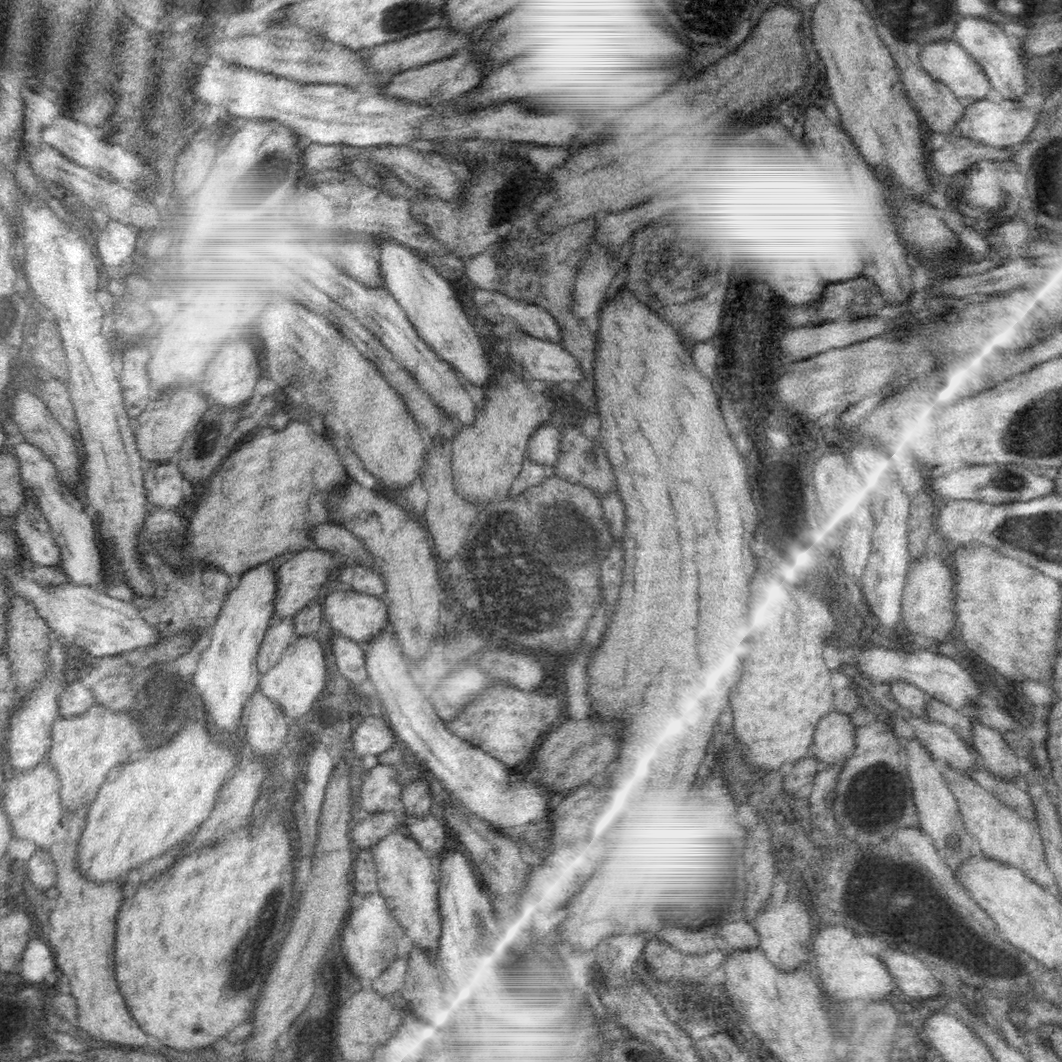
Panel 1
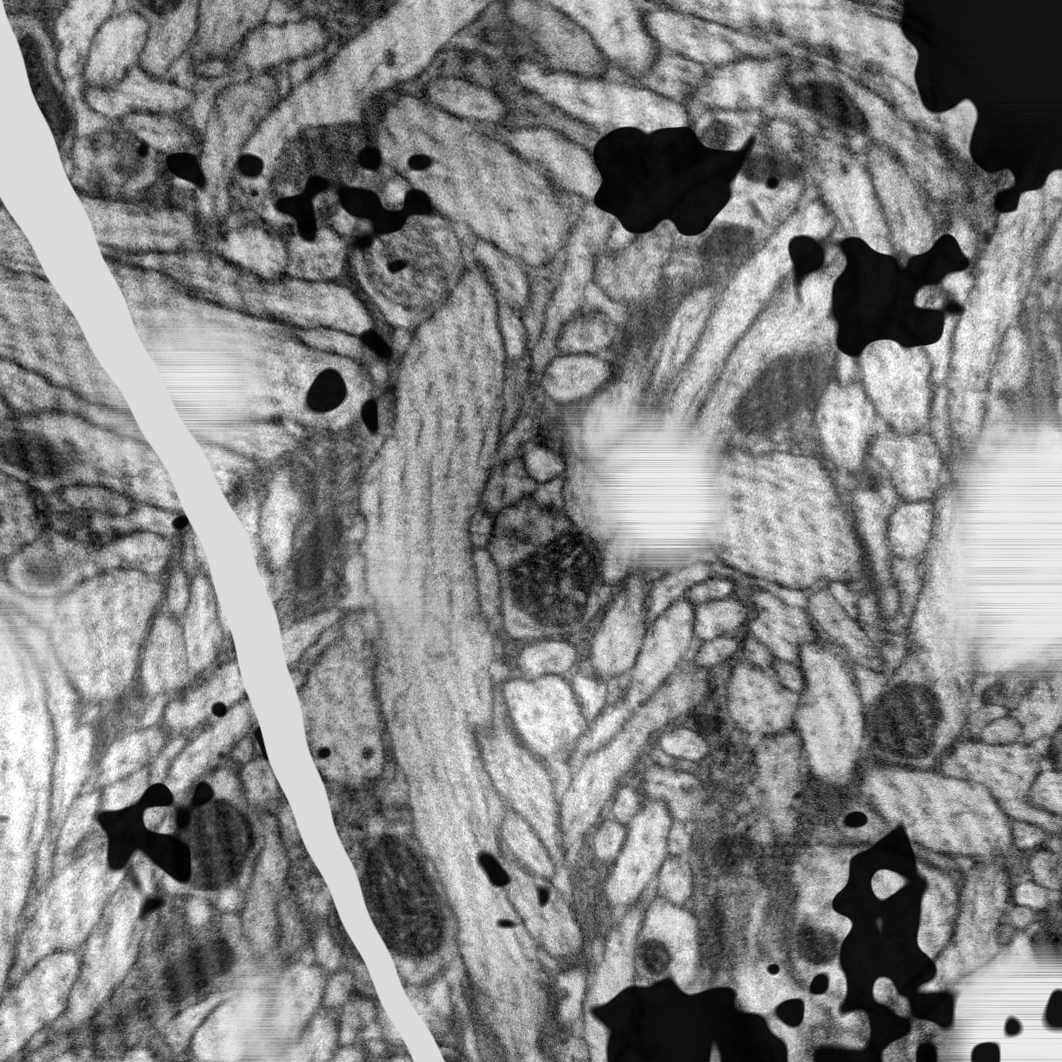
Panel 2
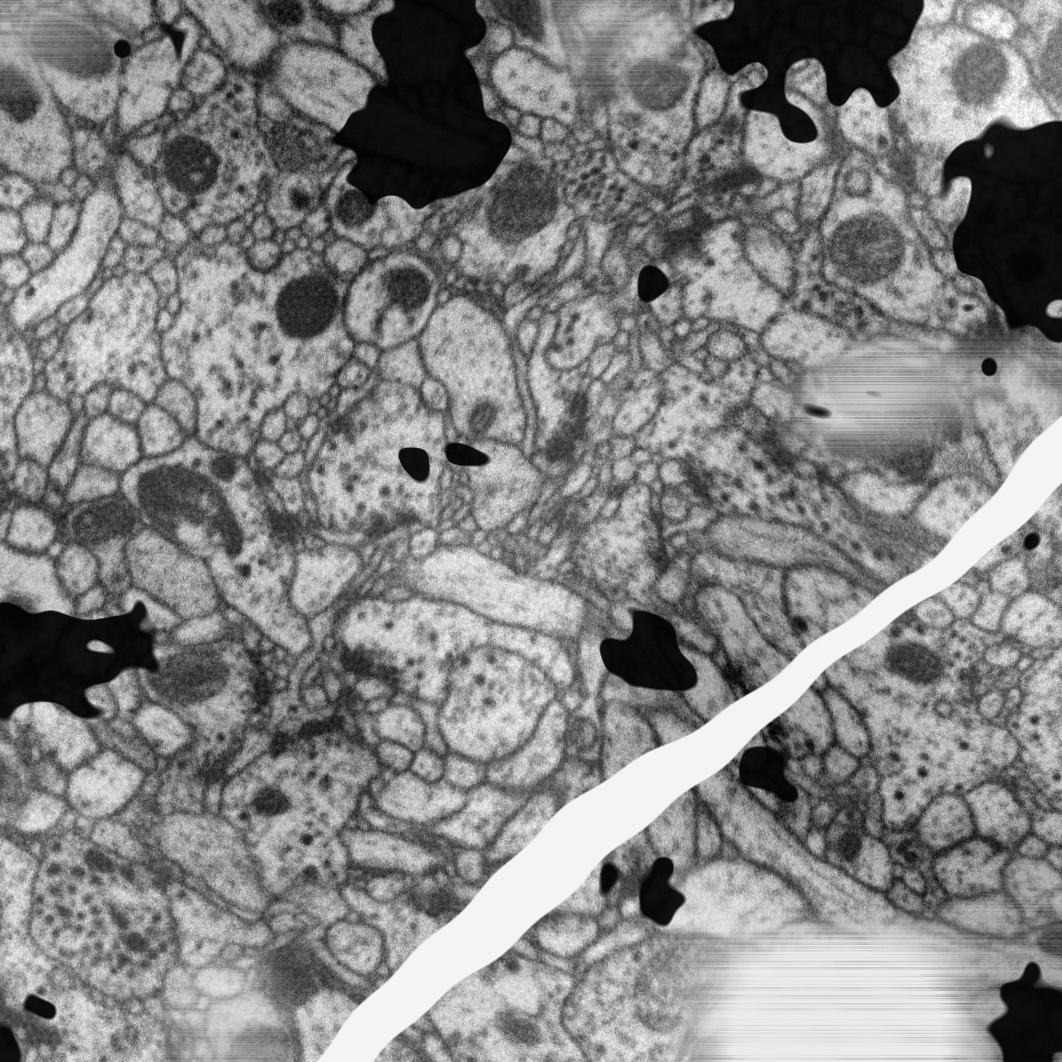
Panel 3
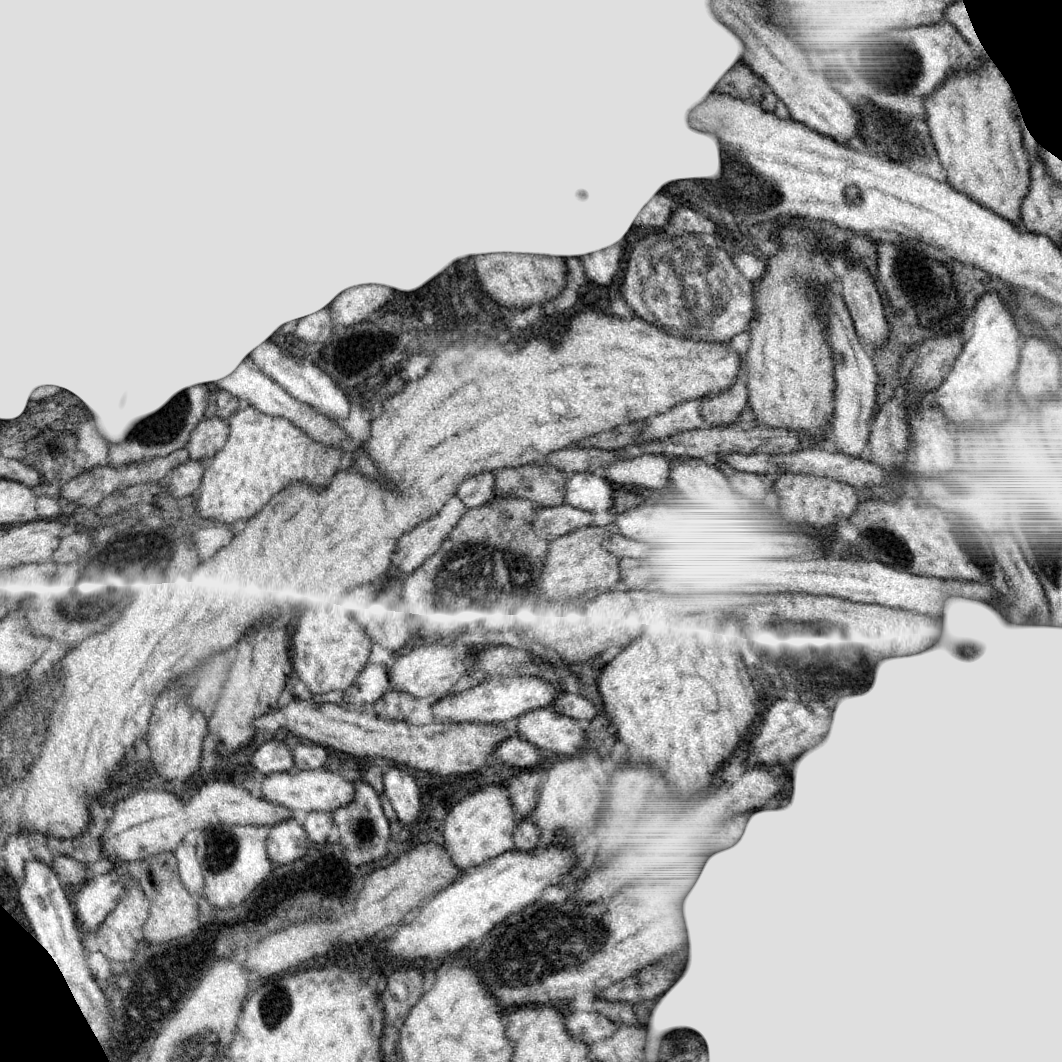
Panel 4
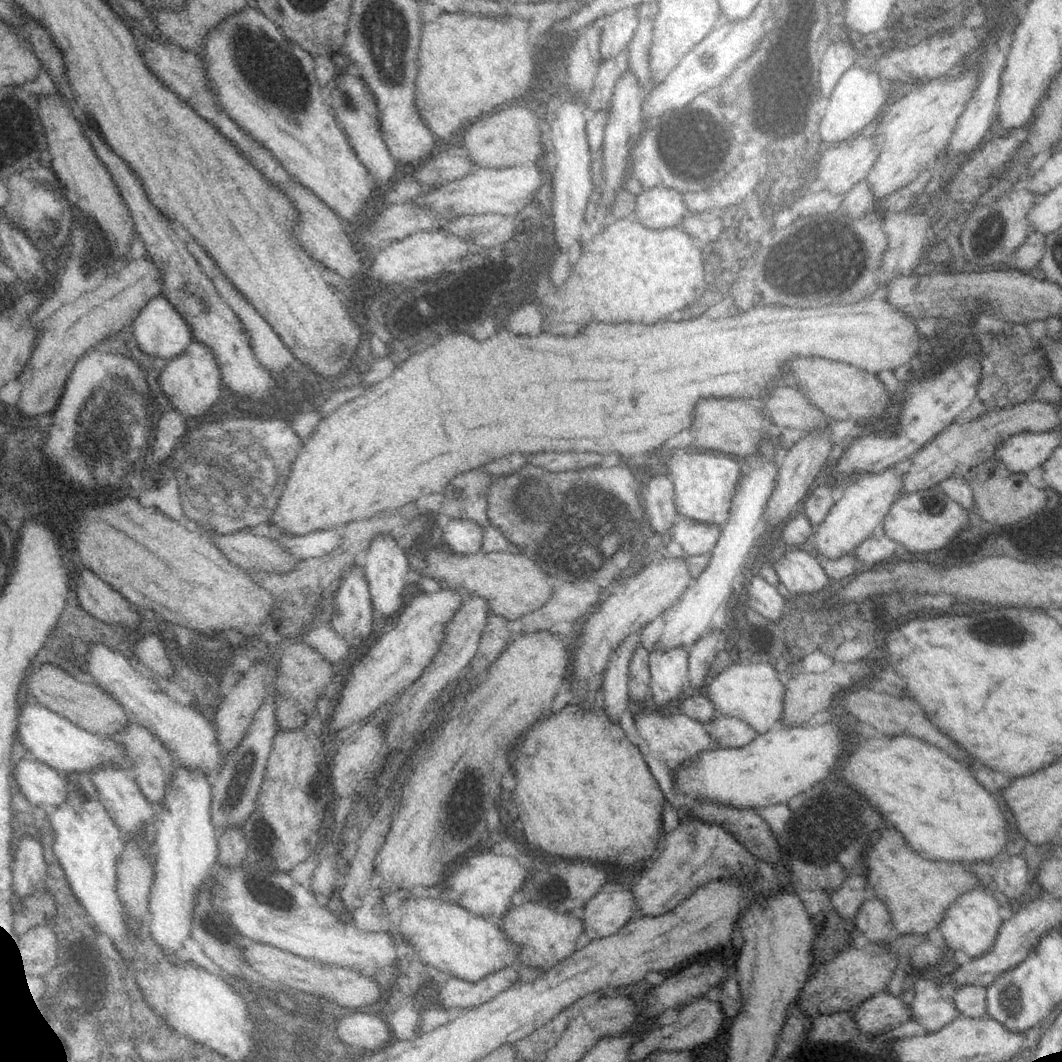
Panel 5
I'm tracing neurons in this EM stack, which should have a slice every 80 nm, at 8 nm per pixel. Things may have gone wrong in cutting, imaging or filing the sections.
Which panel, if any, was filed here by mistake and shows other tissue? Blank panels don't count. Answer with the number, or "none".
3

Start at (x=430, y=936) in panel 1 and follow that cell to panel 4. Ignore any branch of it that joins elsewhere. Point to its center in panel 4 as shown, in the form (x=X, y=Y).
(x=306, y=790)

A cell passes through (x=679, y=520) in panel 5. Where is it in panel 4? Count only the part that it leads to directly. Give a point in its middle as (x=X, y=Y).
(x=370, y=685)

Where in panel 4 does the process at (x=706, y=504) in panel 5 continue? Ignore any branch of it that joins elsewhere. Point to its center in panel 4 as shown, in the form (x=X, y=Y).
(x=327, y=650)

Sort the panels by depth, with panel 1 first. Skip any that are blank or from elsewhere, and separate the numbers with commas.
1, 5, 2, 4

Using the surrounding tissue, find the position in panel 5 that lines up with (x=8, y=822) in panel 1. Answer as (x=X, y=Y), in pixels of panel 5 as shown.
(x=989, y=931)

